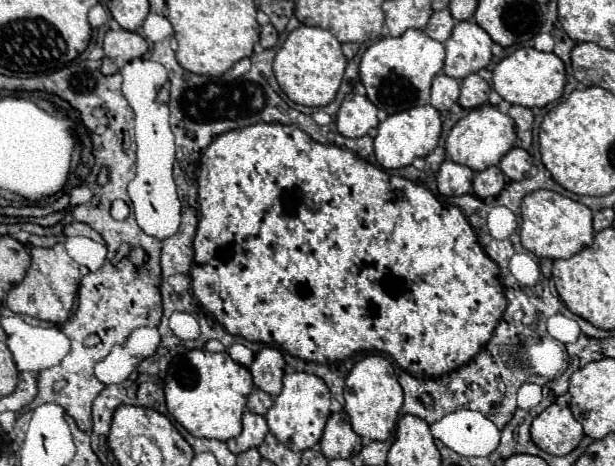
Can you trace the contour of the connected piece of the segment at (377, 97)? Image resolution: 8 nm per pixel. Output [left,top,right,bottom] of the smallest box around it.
[359,29,445,115]

